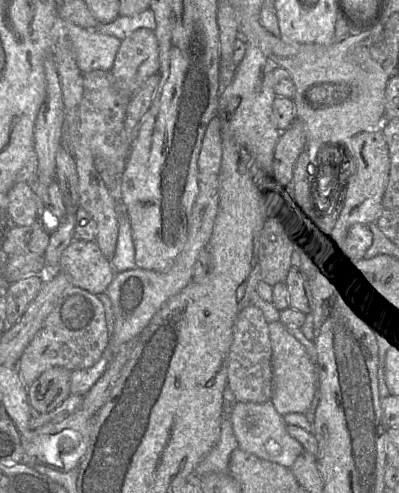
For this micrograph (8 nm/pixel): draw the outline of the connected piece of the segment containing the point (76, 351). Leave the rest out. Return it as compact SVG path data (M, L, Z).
M71 286L61 293L43 326L23 352L18 363L19 375L26 388L29 388L45 371L52 367L62 367L71 372L89 368L100 359L108 342L104 308L98 296Z

